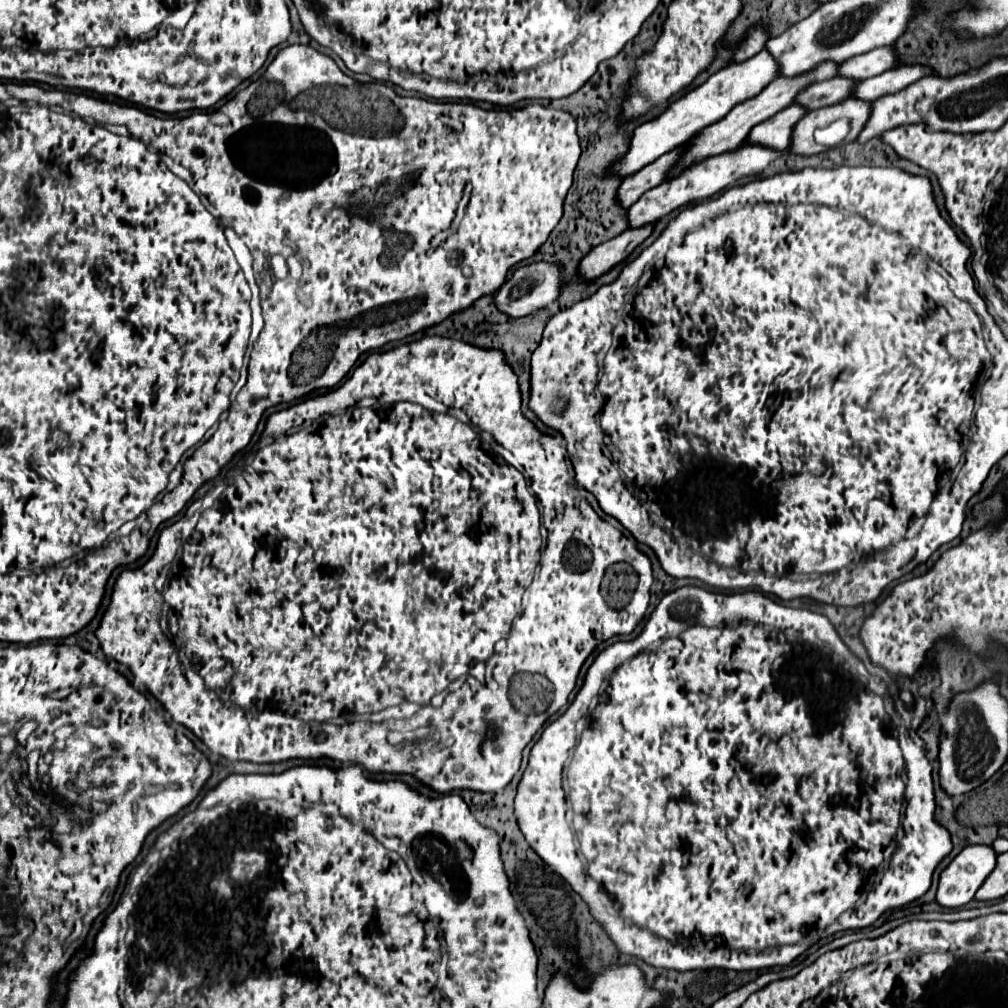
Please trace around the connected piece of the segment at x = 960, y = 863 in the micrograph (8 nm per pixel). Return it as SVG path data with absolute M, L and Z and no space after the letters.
M968 845L940 873L936 901L942 907L964 907L974 899L984 879L996 865L996 853L988 845Z

